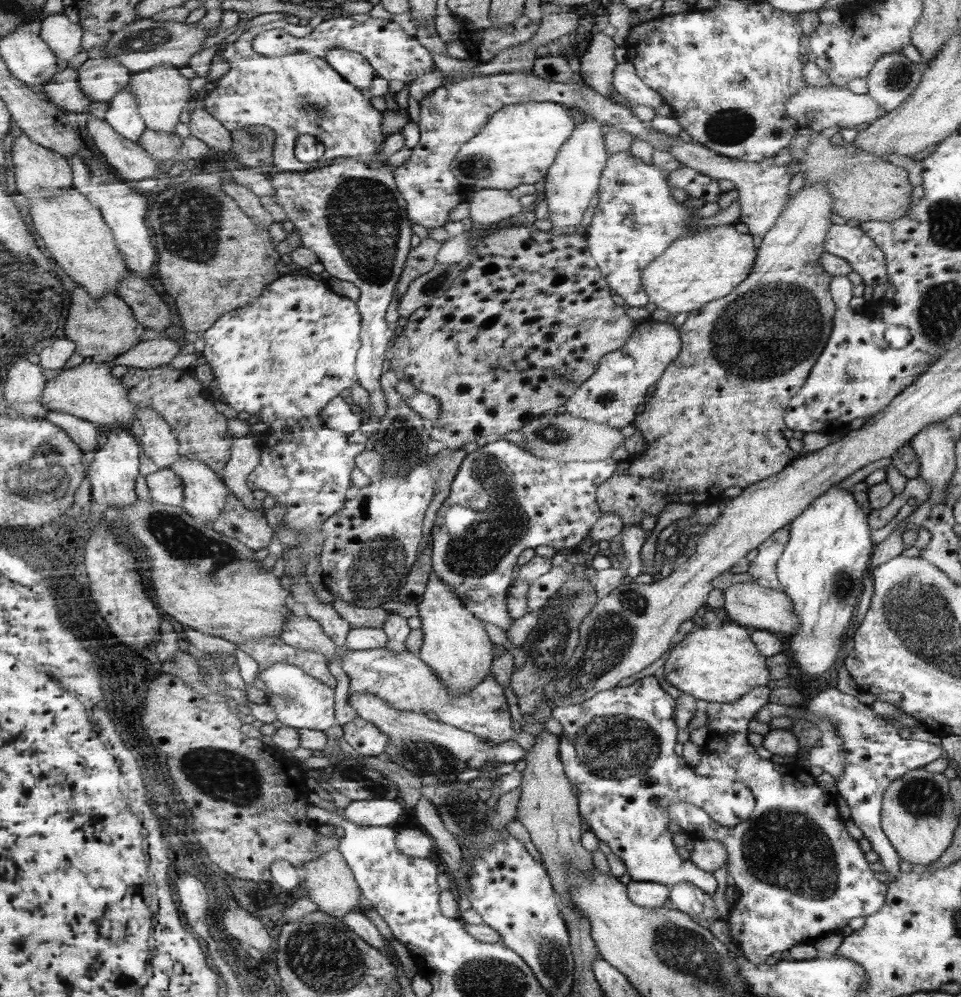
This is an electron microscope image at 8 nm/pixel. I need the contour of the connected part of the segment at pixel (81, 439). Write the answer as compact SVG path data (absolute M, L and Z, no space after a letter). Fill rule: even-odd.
M49 410L45 417L54 424L60 425L71 440L74 441L83 452L96 452L99 448L99 440L101 440L101 429L93 422L78 418L73 414L66 414L65 412L56 412Z

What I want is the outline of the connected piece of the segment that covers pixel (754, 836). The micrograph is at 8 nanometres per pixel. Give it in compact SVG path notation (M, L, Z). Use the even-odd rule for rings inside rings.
M770 688L754 689L736 702L722 704L709 703L706 706L707 728L710 737L703 746L704 754L716 754L720 762L703 762L696 767L696 774L705 777L730 778L744 783L755 795L756 812L752 813L746 825L729 828L712 820L702 808L683 802L673 802L667 806L667 815L672 822L679 824L684 832L694 838L712 839L725 844L728 851L727 874L734 880L740 897L732 905L733 916L729 916L732 940L736 940L744 951L744 956L756 964L766 962L768 956L784 952L799 944L814 945L817 940L848 926L848 920L858 916L875 915L886 902L886 884L874 878L864 852L858 842L846 832L844 819L838 814L836 802L816 784L816 778L809 768L795 766L793 761L776 766L774 762L760 760L754 752L754 745L746 738L748 724L769 701Z

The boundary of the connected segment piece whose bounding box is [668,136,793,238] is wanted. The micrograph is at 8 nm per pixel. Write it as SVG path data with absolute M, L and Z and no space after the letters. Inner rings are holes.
M679 136L670 138L668 152L678 160L682 165L695 169L704 176L716 178L719 180L729 180L739 190L740 201L740 221L747 224L752 236L763 236L770 230L784 211L786 202L789 201L788 186L792 180L792 174L789 173L787 166L776 166L770 159L764 159L762 162L742 162L716 154L700 143L695 141L684 142Z

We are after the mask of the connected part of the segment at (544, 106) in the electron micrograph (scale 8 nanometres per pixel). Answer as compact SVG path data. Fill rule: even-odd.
M528 102L507 105L491 116L487 127L458 151L452 173L468 188L514 191L518 184L542 182L559 151L575 133L576 122L563 104Z

